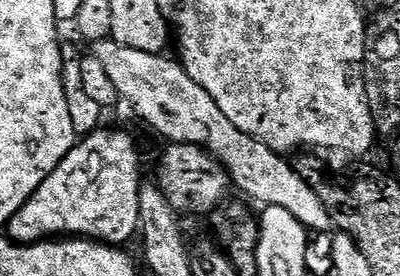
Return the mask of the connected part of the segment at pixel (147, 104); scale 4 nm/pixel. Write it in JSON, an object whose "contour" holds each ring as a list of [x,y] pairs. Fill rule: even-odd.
{"contour":[[[114,39],[97,40],[92,55],[106,69],[117,93],[160,136],[173,144],[196,144],[213,156],[231,176],[231,183],[241,188],[249,201],[257,200],[260,206],[290,210],[298,222],[313,233],[333,229],[332,219],[318,199],[318,194],[296,173],[279,152],[271,152],[262,142],[242,134],[234,122],[222,113],[214,98],[202,89],[184,70],[183,63],[170,56],[147,54],[122,46]]]}

